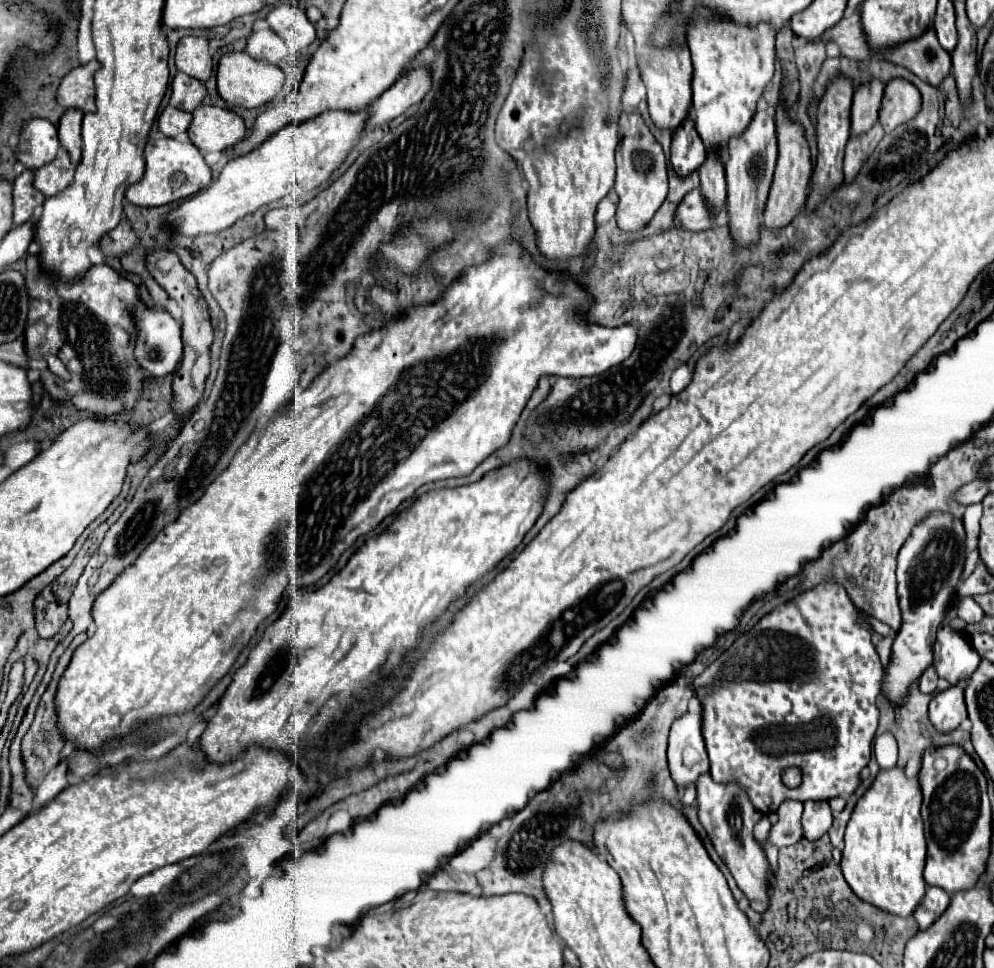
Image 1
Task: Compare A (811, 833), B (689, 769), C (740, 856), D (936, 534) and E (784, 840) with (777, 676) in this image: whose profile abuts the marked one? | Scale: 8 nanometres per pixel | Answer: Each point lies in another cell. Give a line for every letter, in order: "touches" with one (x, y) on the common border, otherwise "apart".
A: touches (815, 800)
B: touches (704, 743)
C: touches (742, 791)
D: touches (881, 681)
E: touches (789, 799)

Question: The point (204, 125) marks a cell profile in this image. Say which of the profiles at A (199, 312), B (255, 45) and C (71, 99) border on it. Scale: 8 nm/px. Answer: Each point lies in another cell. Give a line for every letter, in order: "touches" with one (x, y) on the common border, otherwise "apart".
A: apart
B: apart
C: apart

